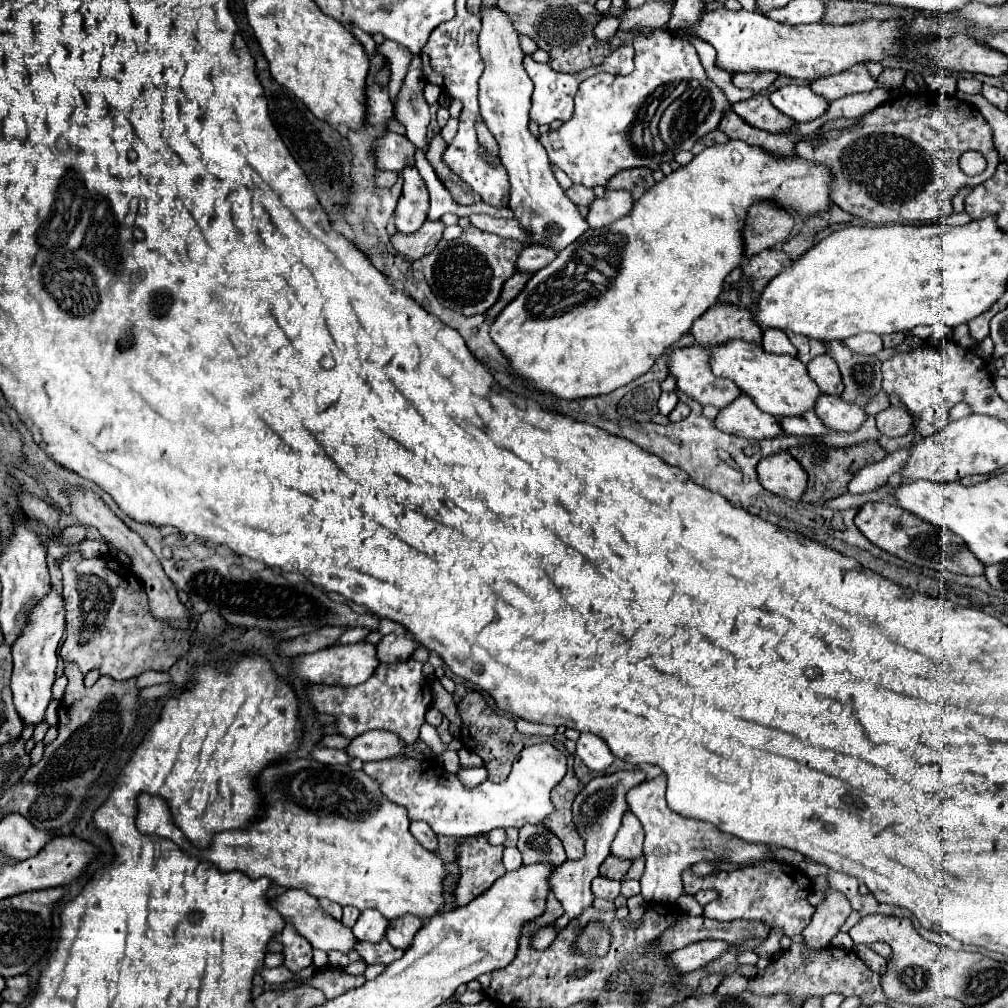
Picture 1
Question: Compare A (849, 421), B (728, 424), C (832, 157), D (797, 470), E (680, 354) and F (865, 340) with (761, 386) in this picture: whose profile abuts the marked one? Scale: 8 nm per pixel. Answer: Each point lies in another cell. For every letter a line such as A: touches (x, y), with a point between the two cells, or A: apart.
A: touches (814, 400)
B: touches (758, 406)
C: apart
D: apart
E: touches (717, 375)
F: apart

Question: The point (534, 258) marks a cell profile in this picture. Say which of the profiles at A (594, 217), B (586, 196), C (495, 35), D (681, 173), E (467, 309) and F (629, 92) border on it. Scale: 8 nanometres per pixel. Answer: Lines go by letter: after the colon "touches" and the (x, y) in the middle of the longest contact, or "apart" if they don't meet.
A: apart
B: apart
C: touches (545, 246)
D: touches (545, 265)
E: touches (517, 258)
F: apart

